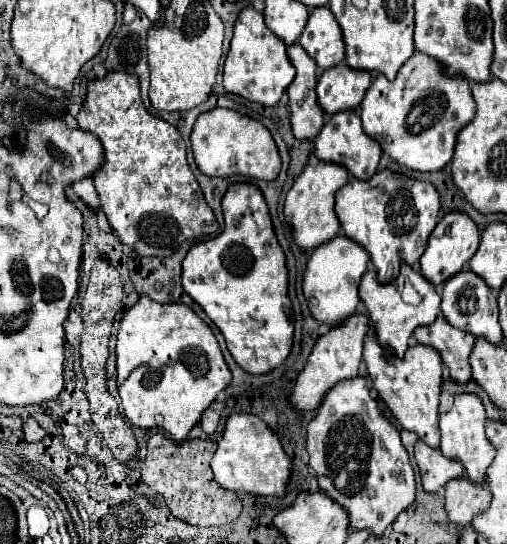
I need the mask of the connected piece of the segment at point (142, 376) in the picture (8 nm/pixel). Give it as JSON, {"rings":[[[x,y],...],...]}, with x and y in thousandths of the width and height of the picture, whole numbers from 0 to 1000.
{"rings":[[[288,542],[237,590],[229,682],[249,767],[280,789],[316,785],[347,811],[367,807],[398,759],[458,700],[458,686],[410,594],[363,557],[320,561]]]}

